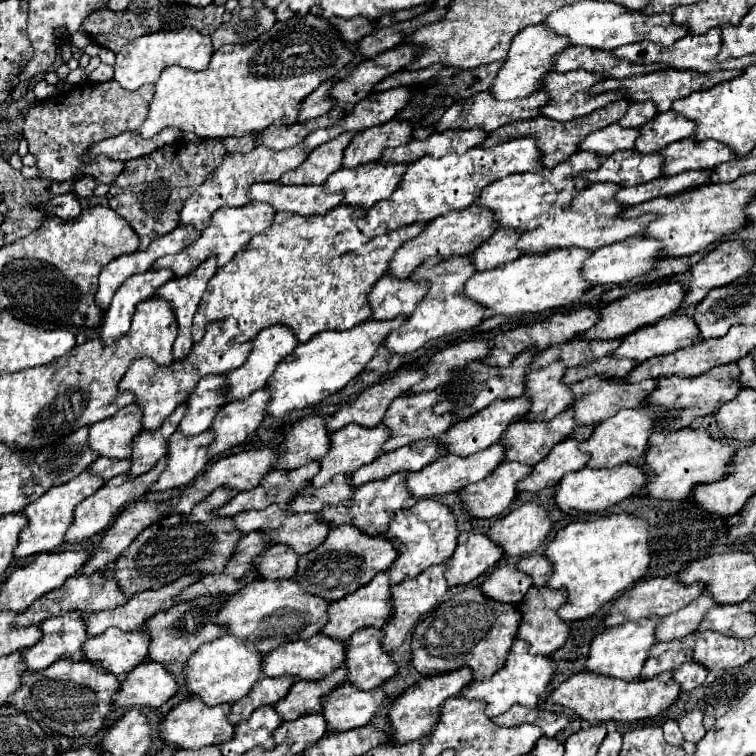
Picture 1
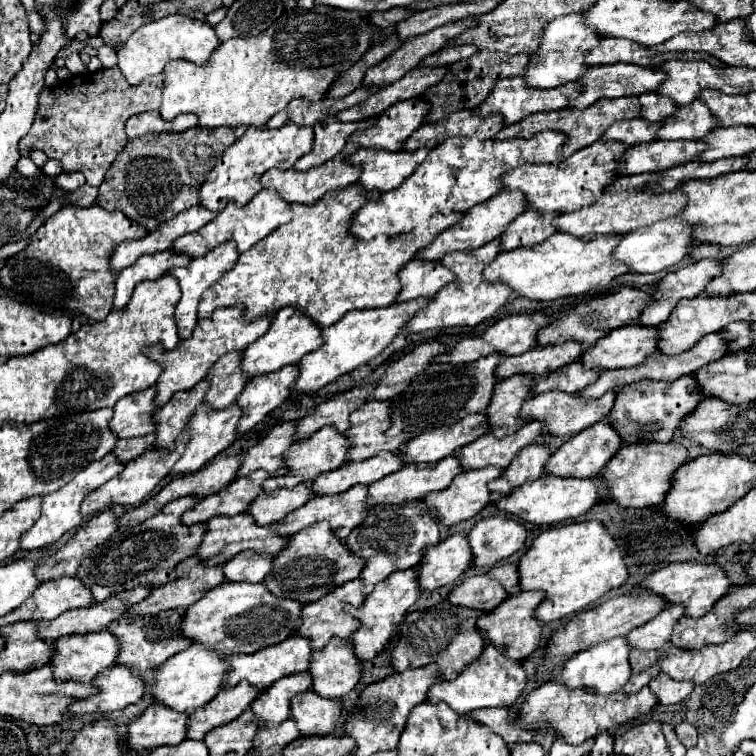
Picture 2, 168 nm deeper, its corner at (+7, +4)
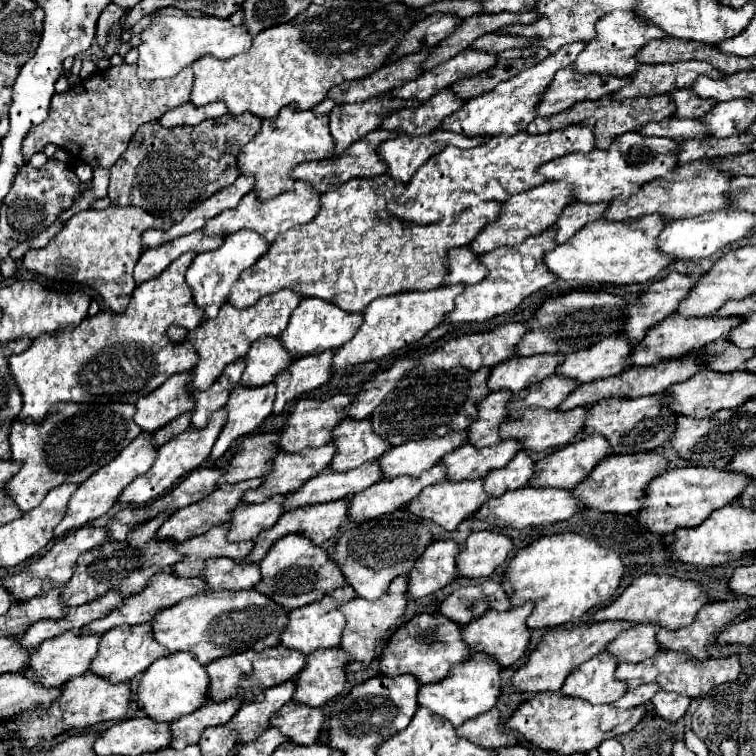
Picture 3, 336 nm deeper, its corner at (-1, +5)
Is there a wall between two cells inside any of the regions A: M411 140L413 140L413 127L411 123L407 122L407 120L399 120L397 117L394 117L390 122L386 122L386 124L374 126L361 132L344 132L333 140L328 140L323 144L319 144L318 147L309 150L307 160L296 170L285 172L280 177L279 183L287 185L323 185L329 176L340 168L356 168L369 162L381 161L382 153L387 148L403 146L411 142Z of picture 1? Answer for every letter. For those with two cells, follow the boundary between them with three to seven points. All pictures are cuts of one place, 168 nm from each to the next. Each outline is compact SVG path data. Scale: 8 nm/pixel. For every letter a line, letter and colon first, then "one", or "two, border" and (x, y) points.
A: two, border (356, 133), (343, 149), (342, 166)

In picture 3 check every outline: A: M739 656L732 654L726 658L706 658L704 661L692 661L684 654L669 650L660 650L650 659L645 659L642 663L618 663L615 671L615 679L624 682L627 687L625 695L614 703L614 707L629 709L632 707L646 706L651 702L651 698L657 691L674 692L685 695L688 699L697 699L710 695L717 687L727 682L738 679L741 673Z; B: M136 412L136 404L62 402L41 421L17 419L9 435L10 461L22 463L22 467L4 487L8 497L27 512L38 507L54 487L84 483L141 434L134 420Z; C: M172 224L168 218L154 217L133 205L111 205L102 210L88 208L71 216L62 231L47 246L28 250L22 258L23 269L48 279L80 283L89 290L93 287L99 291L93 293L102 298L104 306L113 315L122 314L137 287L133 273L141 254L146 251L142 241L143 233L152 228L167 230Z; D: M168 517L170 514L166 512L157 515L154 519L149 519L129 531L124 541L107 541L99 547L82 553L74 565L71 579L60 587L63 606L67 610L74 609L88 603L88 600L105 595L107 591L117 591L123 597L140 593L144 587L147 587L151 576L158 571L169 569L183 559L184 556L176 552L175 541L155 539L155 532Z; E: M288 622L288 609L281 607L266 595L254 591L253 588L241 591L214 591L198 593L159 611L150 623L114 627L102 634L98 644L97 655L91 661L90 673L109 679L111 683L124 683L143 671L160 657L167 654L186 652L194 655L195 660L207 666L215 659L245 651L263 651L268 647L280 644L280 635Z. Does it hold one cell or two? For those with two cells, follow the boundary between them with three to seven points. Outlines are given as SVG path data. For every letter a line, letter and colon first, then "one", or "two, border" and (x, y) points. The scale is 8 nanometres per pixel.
A: two, border (660, 689), (654, 683), (648, 682), (628, 690)
B: one
C: one
D: one
E: two, border (150, 623), (154, 640), (168, 653)

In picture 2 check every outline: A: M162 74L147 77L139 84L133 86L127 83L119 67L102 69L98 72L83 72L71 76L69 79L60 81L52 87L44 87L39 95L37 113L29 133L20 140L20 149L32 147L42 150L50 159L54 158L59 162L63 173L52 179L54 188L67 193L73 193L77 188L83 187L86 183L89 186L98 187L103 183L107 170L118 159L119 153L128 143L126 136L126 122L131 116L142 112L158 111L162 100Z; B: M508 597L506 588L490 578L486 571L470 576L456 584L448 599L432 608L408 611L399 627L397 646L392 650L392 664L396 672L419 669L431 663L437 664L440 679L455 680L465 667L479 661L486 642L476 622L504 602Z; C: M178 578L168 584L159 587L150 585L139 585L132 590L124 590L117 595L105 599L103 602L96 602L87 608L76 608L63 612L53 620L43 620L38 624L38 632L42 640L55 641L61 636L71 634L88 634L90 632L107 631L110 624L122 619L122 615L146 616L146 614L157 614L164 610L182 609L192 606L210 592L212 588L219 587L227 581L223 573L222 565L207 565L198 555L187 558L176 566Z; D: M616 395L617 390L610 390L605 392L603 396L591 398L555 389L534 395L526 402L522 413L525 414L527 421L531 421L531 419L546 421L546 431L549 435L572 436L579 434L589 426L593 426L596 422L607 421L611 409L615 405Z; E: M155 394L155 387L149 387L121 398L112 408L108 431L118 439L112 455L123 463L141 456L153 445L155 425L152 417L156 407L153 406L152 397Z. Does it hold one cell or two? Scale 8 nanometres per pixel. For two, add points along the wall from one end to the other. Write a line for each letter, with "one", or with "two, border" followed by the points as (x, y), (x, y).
A: two, border (63, 172), (80, 171), (84, 175), (86, 182)
B: two, border (448, 599), (451, 603), (487, 612)
C: two, border (152, 587), (148, 594), (128, 611), (128, 614)
D: one
E: two, border (153, 433), (133, 438), (118, 439)

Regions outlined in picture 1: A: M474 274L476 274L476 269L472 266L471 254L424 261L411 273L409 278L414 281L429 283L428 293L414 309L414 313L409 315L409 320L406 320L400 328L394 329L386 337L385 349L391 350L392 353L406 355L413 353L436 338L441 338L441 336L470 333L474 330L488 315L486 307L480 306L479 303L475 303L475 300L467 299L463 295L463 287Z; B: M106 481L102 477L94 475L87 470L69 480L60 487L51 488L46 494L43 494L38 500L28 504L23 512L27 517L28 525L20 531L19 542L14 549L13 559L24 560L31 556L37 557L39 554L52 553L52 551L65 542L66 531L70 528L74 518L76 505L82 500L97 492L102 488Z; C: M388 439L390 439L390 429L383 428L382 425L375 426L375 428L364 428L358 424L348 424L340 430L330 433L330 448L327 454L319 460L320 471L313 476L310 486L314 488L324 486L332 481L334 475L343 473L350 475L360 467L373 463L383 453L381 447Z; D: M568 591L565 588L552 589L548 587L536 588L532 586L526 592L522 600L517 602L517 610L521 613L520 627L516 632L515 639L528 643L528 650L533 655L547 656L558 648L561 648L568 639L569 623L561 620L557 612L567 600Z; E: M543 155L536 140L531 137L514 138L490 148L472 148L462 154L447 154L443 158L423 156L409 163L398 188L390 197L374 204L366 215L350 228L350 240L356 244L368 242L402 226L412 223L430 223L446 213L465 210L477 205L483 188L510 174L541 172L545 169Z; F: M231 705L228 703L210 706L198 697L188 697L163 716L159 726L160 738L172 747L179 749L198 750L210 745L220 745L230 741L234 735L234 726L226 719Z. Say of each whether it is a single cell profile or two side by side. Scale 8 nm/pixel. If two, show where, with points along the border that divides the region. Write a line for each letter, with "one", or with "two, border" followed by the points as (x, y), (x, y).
A: one
B: one
C: one
D: one
E: one
F: one

